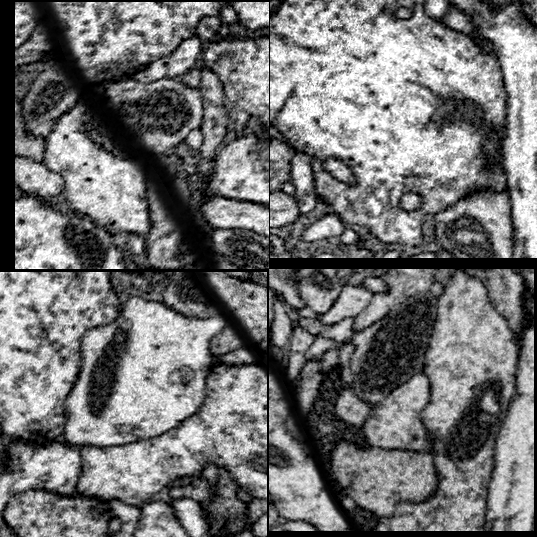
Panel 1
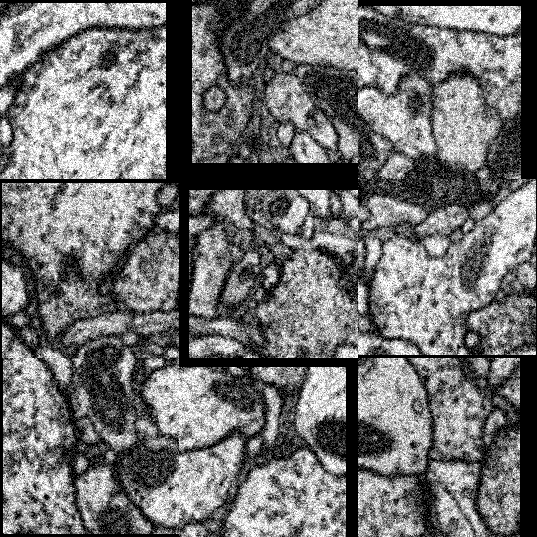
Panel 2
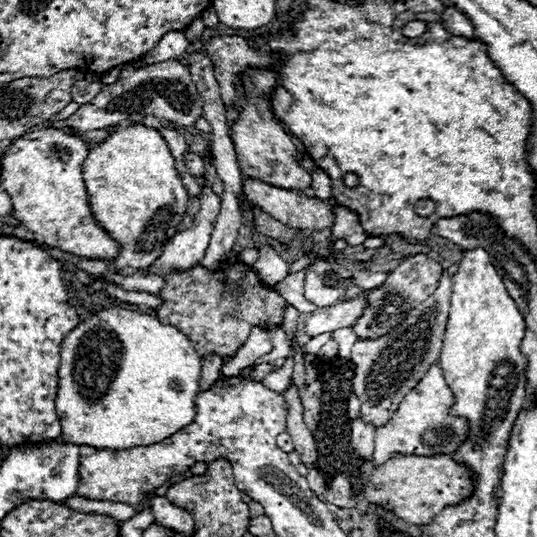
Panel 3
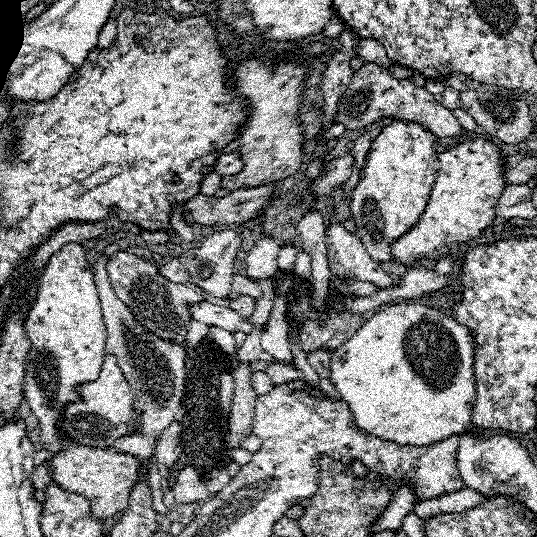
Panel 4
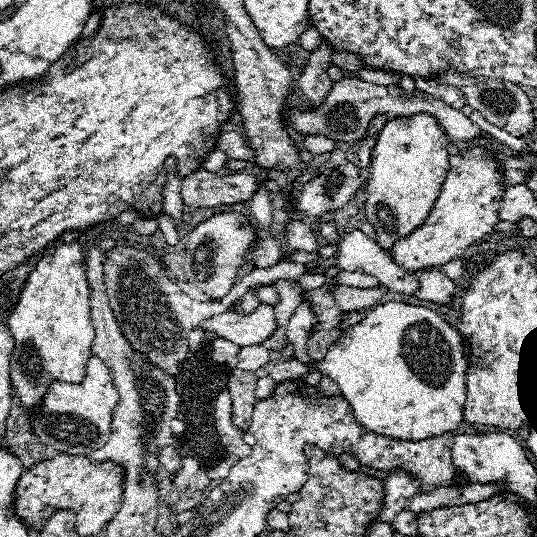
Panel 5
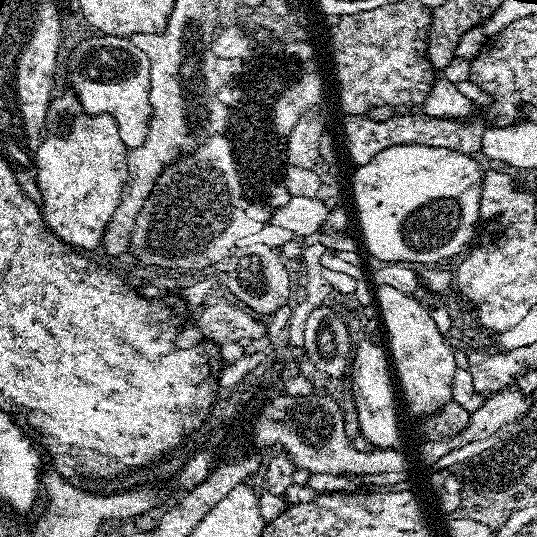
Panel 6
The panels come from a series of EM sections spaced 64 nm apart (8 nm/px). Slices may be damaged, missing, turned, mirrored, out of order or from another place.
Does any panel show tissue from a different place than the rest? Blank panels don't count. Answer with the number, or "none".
none

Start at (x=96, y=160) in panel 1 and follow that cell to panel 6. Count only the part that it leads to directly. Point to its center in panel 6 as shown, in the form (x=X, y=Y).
(x=423, y=365)

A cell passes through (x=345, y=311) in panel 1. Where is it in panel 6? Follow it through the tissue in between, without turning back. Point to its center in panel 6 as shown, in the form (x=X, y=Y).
(x=306, y=215)

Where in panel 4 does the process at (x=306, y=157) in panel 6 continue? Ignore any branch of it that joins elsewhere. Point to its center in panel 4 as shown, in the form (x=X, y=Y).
(x=245, y=395)

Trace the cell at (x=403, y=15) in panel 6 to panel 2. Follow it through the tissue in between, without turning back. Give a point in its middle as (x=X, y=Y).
(x=520, y=320)

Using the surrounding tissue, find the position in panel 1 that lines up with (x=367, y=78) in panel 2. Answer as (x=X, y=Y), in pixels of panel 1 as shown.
(x=442, y=390)

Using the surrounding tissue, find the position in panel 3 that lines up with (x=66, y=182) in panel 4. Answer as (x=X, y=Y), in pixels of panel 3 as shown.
(x=482, y=180)

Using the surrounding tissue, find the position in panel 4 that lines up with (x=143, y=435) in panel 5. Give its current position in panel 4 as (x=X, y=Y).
(x=147, y=432)

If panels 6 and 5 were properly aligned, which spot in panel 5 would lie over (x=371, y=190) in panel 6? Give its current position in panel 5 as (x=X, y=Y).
(x=364, y=376)

